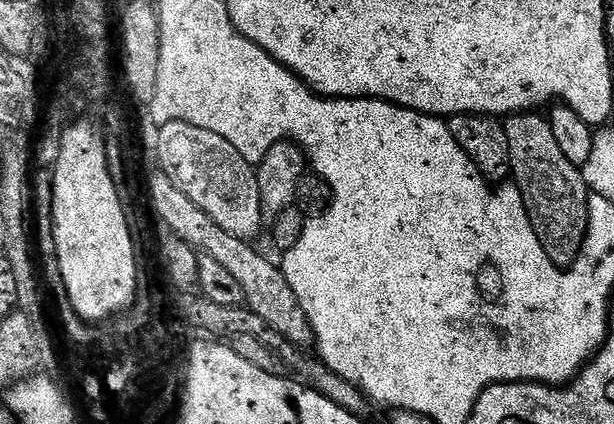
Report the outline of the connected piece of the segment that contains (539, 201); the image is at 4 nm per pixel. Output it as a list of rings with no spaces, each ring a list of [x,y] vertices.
[[[534,111],[512,114],[503,122],[510,148],[511,178],[526,203],[530,223],[546,255],[561,267],[573,265],[584,246],[588,230],[590,190],[583,170],[571,163],[555,142],[547,118]]]

